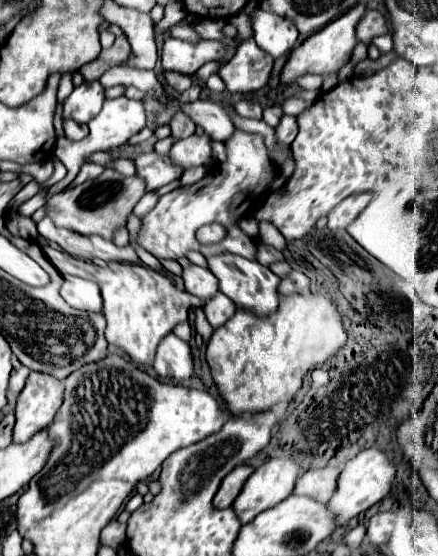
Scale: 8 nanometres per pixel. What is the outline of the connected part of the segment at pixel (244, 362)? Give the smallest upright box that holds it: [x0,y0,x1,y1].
[206,291,348,413]

